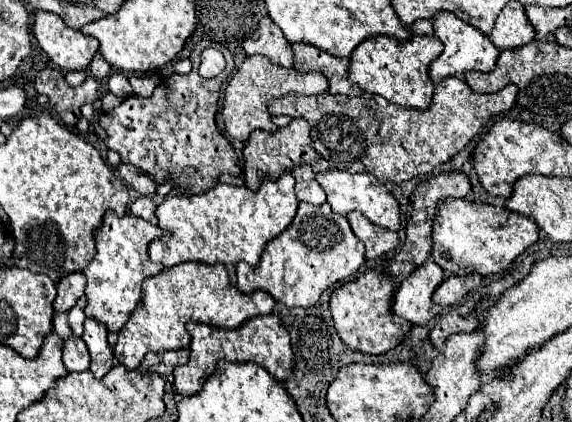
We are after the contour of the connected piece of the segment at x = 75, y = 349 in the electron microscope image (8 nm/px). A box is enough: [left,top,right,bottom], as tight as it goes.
[62,337,90,371]

